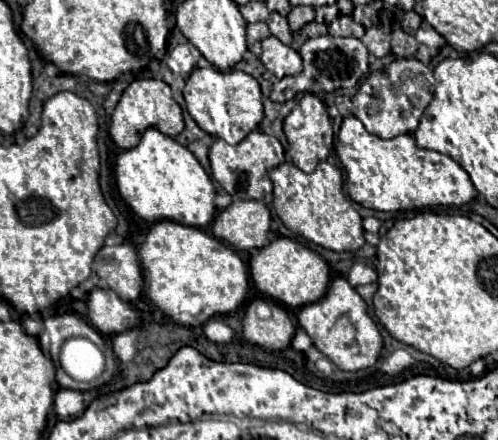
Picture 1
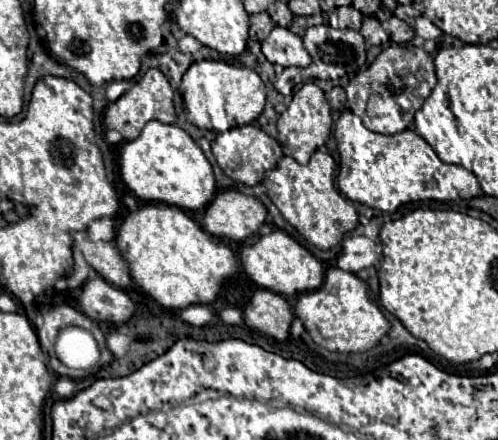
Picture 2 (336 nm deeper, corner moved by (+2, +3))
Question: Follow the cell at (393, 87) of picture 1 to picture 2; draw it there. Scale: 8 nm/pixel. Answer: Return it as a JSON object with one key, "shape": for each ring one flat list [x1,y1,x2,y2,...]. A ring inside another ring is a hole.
{"shape":[[390,45,384,49,374,63,360,71,346,87,348,107,362,123,376,133,392,135,400,133,414,123,414,113,422,107,426,97,436,85,436,73,432,57,414,45]]}

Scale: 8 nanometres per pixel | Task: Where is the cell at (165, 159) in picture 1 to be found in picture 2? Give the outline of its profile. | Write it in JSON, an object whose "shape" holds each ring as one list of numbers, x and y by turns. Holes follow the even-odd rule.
{"shape":[[148,121,140,137,126,141,120,151,120,173,128,189,142,201,164,201,180,209,202,209,214,193,216,181,212,165,204,157,194,139,178,125,164,125,160,121]]}

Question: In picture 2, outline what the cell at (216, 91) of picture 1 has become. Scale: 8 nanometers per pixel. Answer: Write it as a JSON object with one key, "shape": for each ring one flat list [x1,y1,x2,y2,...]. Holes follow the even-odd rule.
{"shape":[[194,61,184,73,180,93,186,105,186,119,200,129,228,131,238,125,248,125,258,119,266,103,266,87,256,71,248,67,228,65,224,61]]}

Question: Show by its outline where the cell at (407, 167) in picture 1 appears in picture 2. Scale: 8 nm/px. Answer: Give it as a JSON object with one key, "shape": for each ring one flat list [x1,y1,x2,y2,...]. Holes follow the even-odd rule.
{"shape":[[344,111,334,127,334,135,340,153,336,183,340,193,344,193,350,201,394,213,400,205,412,201,456,201,480,195,480,185,472,171,462,165,448,165,440,161,436,151,412,129,394,135,380,135,366,129,358,115]]}

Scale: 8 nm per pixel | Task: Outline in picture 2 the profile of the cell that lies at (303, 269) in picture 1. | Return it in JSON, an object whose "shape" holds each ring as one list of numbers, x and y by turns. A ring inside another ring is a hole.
{"shape":[[276,229,264,237,260,237,254,245,248,245,240,253,244,271,248,277,258,283,264,289,270,289,274,293,280,293,284,297,318,289,324,281,324,267,322,263,300,243,296,243,286,231]]}

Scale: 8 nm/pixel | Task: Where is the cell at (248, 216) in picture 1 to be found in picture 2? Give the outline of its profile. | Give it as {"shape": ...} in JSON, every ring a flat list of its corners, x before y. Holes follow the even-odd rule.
{"shape":[[224,189,206,207,204,229,214,237,244,241,260,229,264,219,266,207,260,199,234,189]]}

